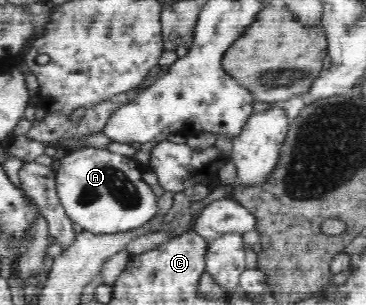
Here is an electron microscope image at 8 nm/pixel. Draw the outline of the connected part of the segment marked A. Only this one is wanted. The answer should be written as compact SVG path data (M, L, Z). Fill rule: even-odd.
M86 146L62 153L55 167L60 203L73 223L96 235L138 229L158 213L157 197L151 186L142 180L142 170L132 158L106 148Z

